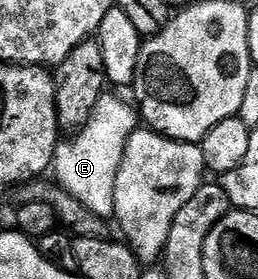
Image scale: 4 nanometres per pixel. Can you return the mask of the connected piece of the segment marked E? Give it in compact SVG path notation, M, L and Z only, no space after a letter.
M103 95L88 123L83 129L73 134L74 141L59 144L54 153L52 173L55 173L57 184L68 190L74 198L92 215L103 219L114 216L114 188L116 175L120 171L120 163L124 159L124 151L128 139L139 128L140 117L135 106L118 97Z

